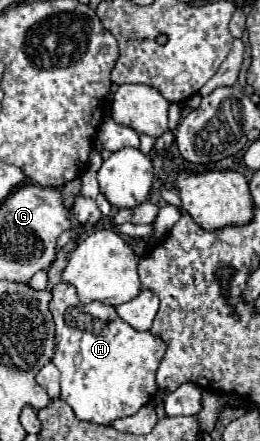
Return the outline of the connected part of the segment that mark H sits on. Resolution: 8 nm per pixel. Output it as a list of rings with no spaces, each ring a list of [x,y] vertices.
[[[67,282],[51,286],[49,310],[55,322],[53,364],[61,372],[61,398],[73,408],[79,420],[111,424],[143,408],[159,390],[155,382],[157,366],[167,344],[149,330],[139,332],[117,316],[113,306],[101,302],[83,304]]]

